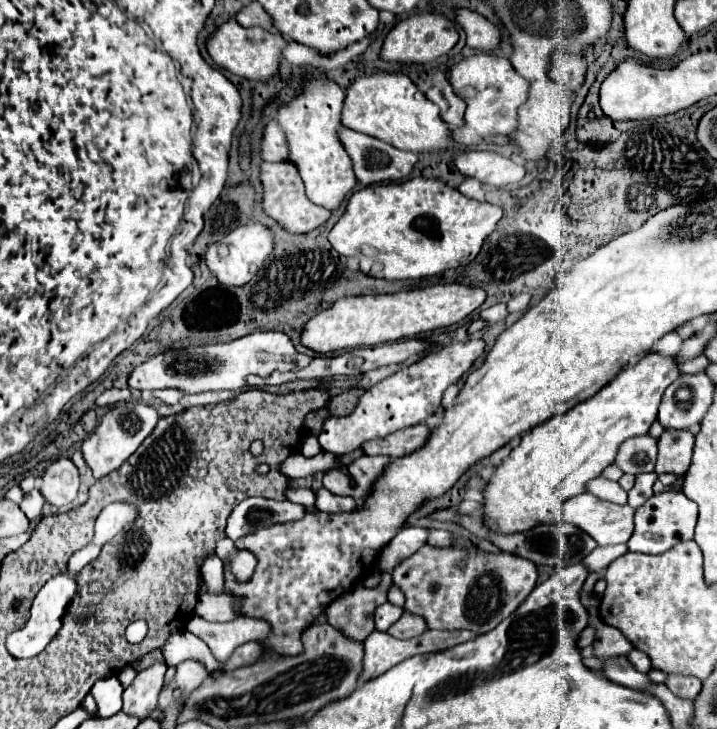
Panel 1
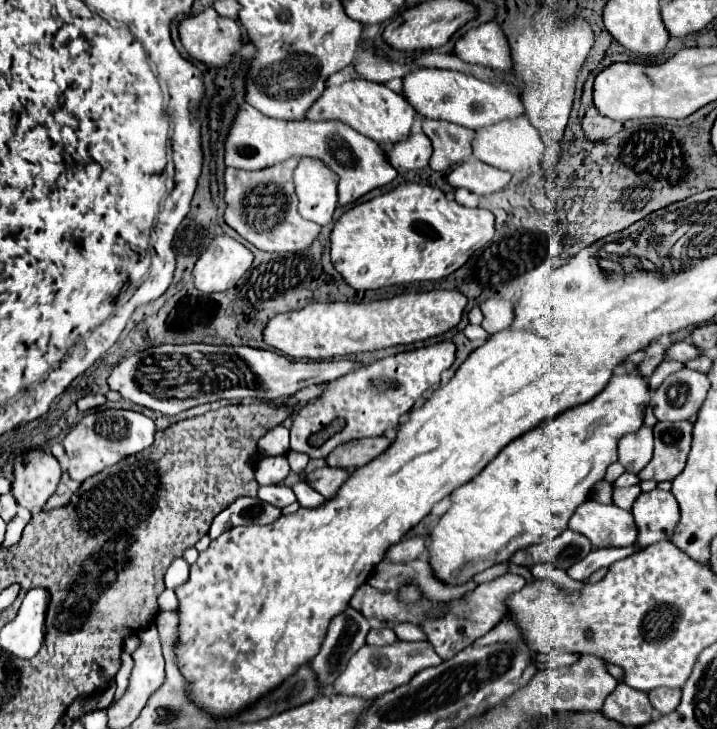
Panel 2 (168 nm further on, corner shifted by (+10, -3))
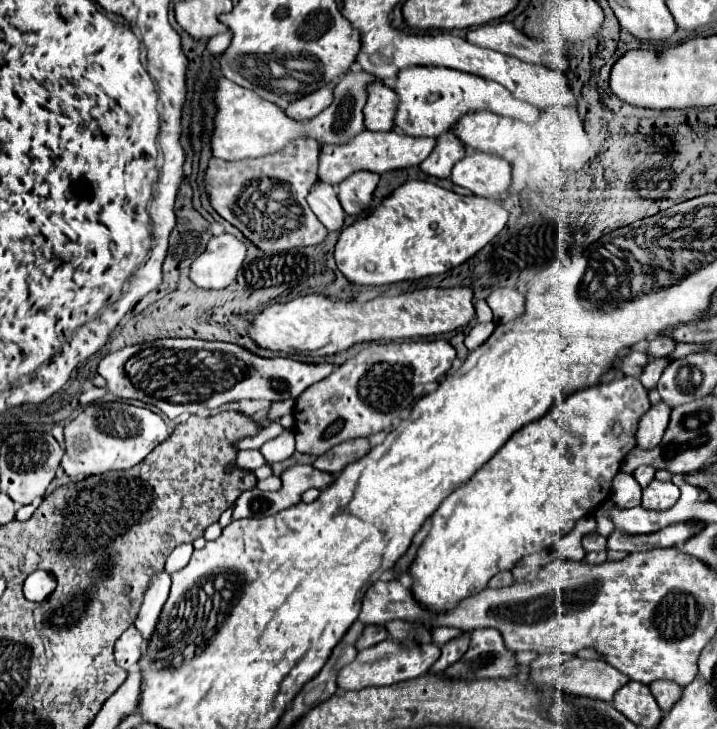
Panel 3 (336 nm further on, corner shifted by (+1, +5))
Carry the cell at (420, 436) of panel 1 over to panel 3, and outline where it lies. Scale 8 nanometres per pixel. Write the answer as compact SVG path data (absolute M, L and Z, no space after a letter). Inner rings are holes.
M355 438L355 440L341 442L341 444L333 446L333 450L319 456L313 466L323 470L323 472L339 474L347 464L363 458L369 450L371 450L371 444L369 444L367 438Z

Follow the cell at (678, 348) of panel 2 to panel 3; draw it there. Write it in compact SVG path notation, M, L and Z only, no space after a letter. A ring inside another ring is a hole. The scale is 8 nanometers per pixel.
M659 334L657 338L651 340L651 344L649 344L649 348L647 348L647 354L653 356L653 358L669 356L675 348L677 348L677 342L673 342L673 338L669 338L667 334Z

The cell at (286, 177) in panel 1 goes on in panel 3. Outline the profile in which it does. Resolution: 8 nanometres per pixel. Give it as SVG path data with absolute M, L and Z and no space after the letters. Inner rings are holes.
M297 140L283 150L237 162L225 162L219 158L209 160L205 176L209 198L213 208L233 226L237 226L245 238L265 252L283 252L297 246L313 246L327 236L325 226L309 208L305 196L317 180L317 156L321 144L315 140Z

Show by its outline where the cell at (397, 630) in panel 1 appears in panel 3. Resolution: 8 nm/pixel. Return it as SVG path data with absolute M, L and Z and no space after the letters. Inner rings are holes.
M365 626L361 638L357 640L357 650L369 648L377 642L383 642L387 638L387 628L385 626Z

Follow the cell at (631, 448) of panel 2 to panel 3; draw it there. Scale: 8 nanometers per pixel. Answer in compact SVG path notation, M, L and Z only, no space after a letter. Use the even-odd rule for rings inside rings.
M659 402L657 406L651 406L651 410L643 414L643 418L639 420L637 434L635 434L637 448L651 450L661 442L663 432L669 424L669 414L671 414L671 408L663 402Z

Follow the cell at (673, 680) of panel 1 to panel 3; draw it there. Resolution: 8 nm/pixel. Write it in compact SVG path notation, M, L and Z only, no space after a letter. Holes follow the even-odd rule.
M671 680L651 682L649 688L651 688L651 694L655 696L657 704L659 704L661 710L665 710L665 712L669 712L669 710L677 704L677 700L681 698L681 690L683 690L679 684L675 684L675 682L671 682Z

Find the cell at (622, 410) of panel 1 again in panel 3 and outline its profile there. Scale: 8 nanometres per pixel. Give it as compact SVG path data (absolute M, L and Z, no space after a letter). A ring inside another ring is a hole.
M623 376L571 394L543 418L517 430L467 484L451 492L433 512L433 526L409 568L417 602L433 612L449 610L459 600L485 590L497 572L511 570L519 558L555 546L561 536L573 530L579 518L611 498L611 482L621 470L623 458L635 448L637 422L649 408L643 384L637 378Z

